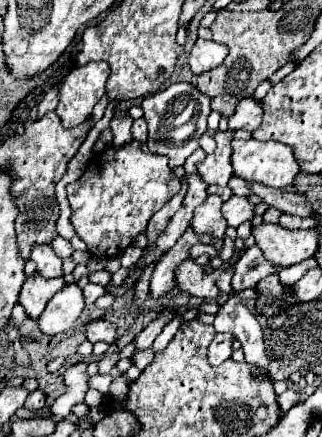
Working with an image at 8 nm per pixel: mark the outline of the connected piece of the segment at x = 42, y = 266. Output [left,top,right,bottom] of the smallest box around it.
[32,246,64,278]

